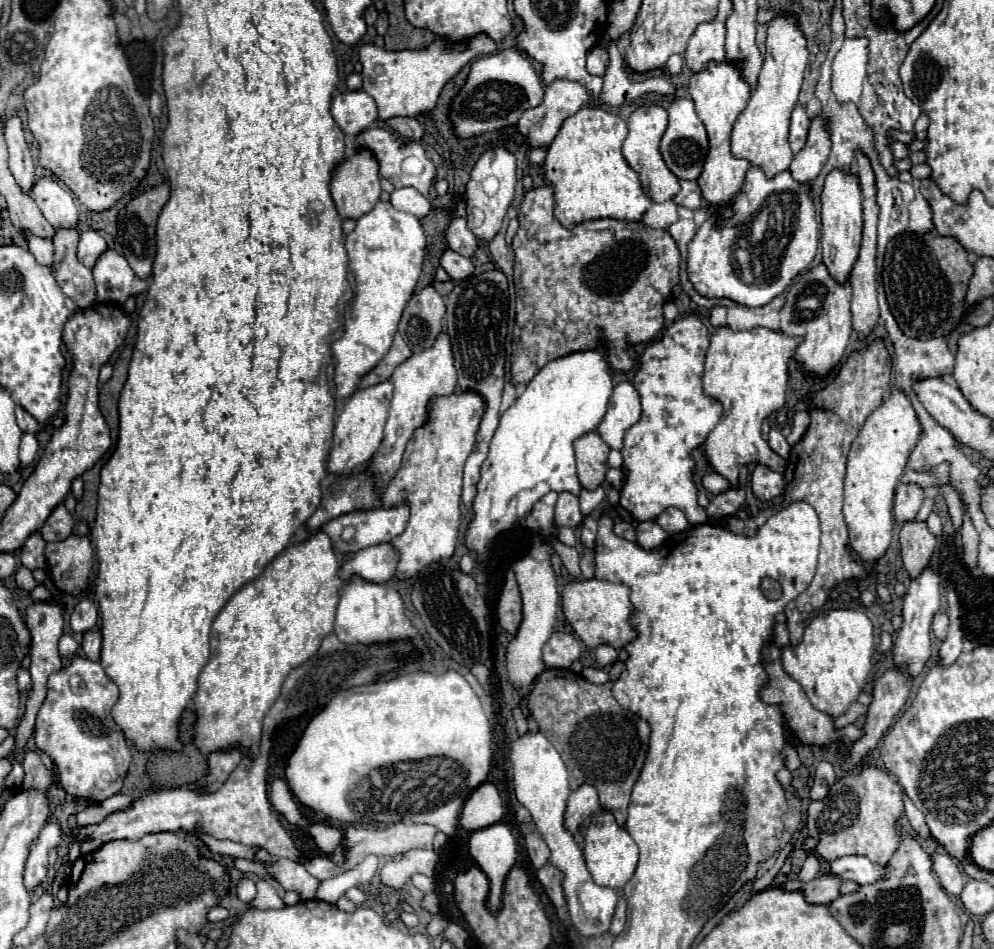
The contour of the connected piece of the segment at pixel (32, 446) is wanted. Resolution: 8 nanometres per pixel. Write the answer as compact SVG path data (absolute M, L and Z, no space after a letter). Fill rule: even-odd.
M25 433L23 439L21 439L21 455L19 455L19 457L21 457L21 465L29 465L29 463L35 459L37 449L39 449L37 437Z

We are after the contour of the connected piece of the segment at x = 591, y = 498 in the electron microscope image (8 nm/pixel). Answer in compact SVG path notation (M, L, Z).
M597 487L593 491L589 489L581 489L581 495L579 495L579 501L581 501L581 511L585 515L589 515L601 501L603 501L605 493L603 493L603 487Z

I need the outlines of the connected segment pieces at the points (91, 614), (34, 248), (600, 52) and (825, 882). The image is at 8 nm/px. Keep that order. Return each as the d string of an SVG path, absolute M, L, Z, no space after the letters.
M89 599L79 601L71 613L69 623L71 623L73 633L85 633L93 629L97 625L97 605Z
M25 235L25 239L29 243L29 249L31 249L35 261L39 265L51 267L51 263L53 263L53 243L49 239L41 239L41 237L35 237L35 235Z
M595 45L587 53L587 71L591 75L603 77L605 71L607 71L607 67L609 67L609 53L607 53L607 49L603 49L601 45Z
M819 873L815 879L803 885L803 893L809 903L831 903L833 899L839 897L839 887L841 887L839 875Z

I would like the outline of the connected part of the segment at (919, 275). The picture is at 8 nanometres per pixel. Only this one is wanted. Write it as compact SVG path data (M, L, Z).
M937 231L901 233L887 243L883 285L889 307L909 337L931 339L953 331L961 321L971 275L973 265L967 261L967 251L953 237L943 237Z

